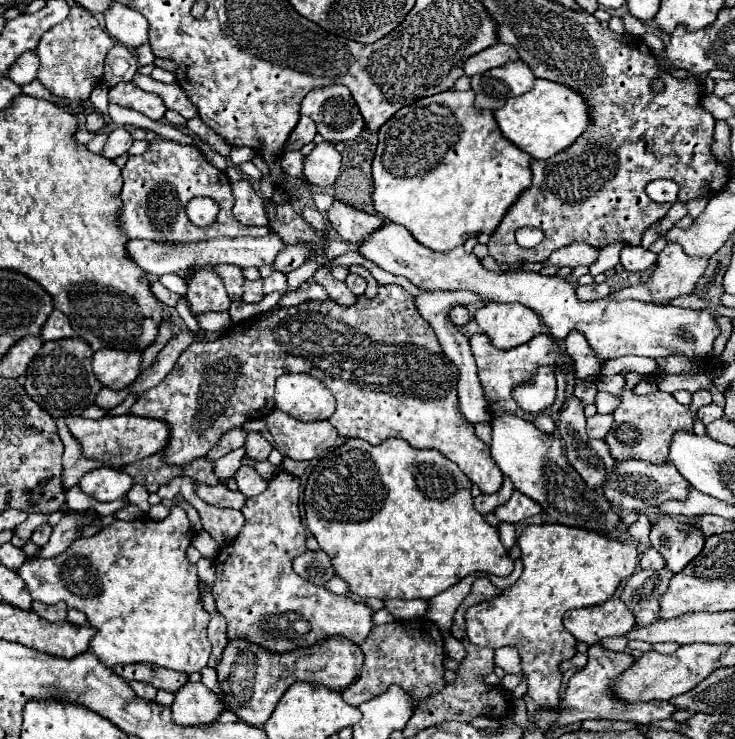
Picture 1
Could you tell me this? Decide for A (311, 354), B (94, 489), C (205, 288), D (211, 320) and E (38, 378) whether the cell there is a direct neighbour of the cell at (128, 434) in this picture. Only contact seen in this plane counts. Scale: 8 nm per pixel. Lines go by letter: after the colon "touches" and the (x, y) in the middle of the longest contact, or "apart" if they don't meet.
A: touches (156, 419)
B: touches (112, 468)
C: apart
D: apart
E: touches (72, 415)

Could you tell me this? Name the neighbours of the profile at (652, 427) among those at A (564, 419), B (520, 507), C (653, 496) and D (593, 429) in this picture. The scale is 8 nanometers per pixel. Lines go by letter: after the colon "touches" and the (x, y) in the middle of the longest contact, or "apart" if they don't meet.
A: touches (609, 451)
B: apart
C: touches (642, 460)
D: touches (609, 427)

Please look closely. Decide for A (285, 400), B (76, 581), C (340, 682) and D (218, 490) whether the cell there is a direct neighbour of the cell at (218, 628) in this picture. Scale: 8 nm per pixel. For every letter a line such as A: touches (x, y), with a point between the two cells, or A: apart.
A: apart
B: touches (209, 640)
C: touches (221, 654)
D: apart

